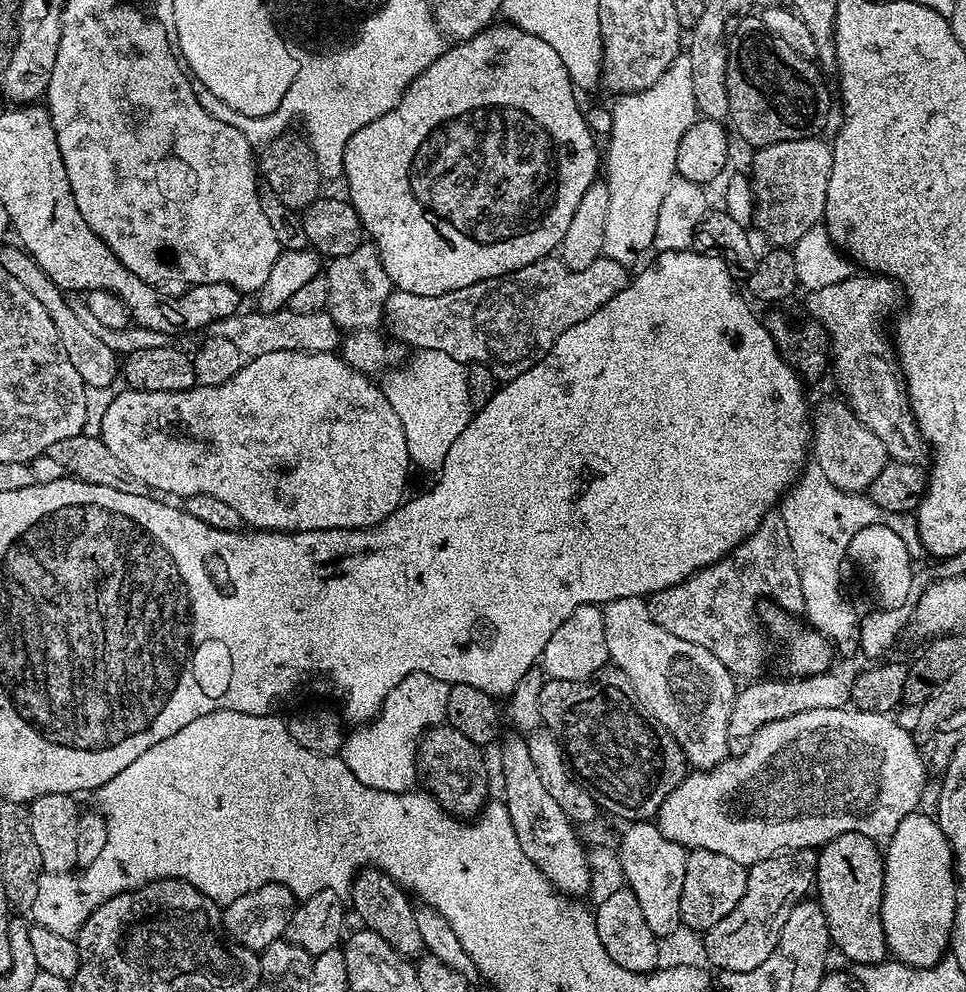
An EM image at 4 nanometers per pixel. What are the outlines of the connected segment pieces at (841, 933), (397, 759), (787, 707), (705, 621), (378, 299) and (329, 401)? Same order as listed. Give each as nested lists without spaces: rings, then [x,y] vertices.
[[[847,832],[823,845],[816,858],[814,892],[828,923],[828,938],[835,951],[837,948],[853,965],[879,964],[889,955],[882,930],[884,857],[877,841],[866,834]]]
[[[415,672],[402,678],[402,682],[386,694],[376,719],[353,727],[345,735],[338,755],[346,762],[350,774],[374,790],[409,791],[415,785],[412,783],[418,780],[416,745],[428,729],[445,723],[448,690],[449,685],[427,676],[425,672]]]
[[[835,671],[820,672],[818,675],[791,678],[792,680],[778,680],[776,682],[762,682],[758,680],[746,688],[737,691],[735,704],[730,716],[729,734],[731,739],[750,738],[762,726],[770,722],[780,721],[782,718],[793,717],[794,714],[812,709],[838,709],[847,707],[850,699],[850,685],[848,678],[844,678]]]
[[[780,510],[766,513],[760,525],[737,548],[709,568],[695,572],[680,584],[651,593],[647,597],[648,613],[662,630],[670,630],[677,638],[710,650],[736,678],[756,678],[764,668],[766,636],[758,616],[756,620],[756,603],[763,596],[769,596],[776,603],[773,605],[789,614],[803,613],[802,582],[798,578],[794,546]]]
[[[365,242],[350,254],[331,257],[326,264],[326,275],[329,280],[329,298],[326,311],[341,333],[352,333],[355,328],[372,328],[372,324],[381,327],[384,320],[384,304],[394,290],[392,279],[382,266],[382,258],[376,245]]]
[[[275,352],[274,354],[262,354],[261,356],[251,357],[244,367],[238,370],[238,374],[234,374],[232,380],[222,382],[218,386],[197,386],[185,392],[117,391],[116,397],[110,402],[110,406],[106,406],[106,414],[102,418],[99,437],[110,450],[110,454],[114,454],[114,458],[118,458],[118,462],[122,462],[122,466],[126,466],[126,470],[130,470],[130,474],[134,474],[134,478],[138,478],[138,482],[145,489],[151,490],[156,494],[169,492],[172,496],[209,496],[210,499],[217,500],[220,504],[225,504],[230,511],[237,512],[248,523],[245,525],[252,530],[263,530],[265,532],[305,532],[306,530],[330,530],[331,528],[373,528],[374,525],[381,524],[395,508],[400,507],[402,501],[405,499],[406,493],[404,493],[404,487],[408,484],[410,461],[408,451],[406,450],[406,430],[402,430],[402,422],[398,419],[398,414],[394,414],[394,406],[390,406],[383,387],[377,381],[375,384],[374,381],[367,380],[360,372],[363,371],[359,367],[345,362],[336,352]]]

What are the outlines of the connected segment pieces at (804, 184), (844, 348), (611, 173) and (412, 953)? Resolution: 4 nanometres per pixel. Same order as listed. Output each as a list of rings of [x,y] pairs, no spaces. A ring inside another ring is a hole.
[[[820,138],[794,142],[774,142],[774,146],[755,149],[752,155],[752,200],[756,203],[755,227],[764,231],[772,246],[796,244],[811,228],[823,221],[826,186],[830,186],[832,150]]]
[[[853,274],[842,282],[834,282],[834,286],[813,288],[807,293],[807,315],[819,322],[828,335],[830,345],[830,368],[836,371],[836,380],[840,383],[843,399],[852,413],[874,434],[878,434],[882,446],[886,446],[889,457],[898,462],[915,464],[926,456],[926,445],[916,424],[914,410],[910,406],[910,398],[904,387],[904,375],[900,373],[900,365],[890,347],[890,340],[884,337],[884,315],[900,302],[900,288],[891,279],[879,274]]]
[[[679,56],[669,66],[668,72],[652,88],[635,94],[624,94],[617,104],[611,105],[612,135],[607,137],[608,152],[604,156],[604,183],[607,186],[608,202],[606,225],[603,240],[603,255],[628,266],[646,250],[652,248],[654,233],[658,226],[658,213],[662,201],[670,188],[670,182],[677,175],[679,167],[680,143],[682,134],[698,119],[698,111],[692,85],[692,71],[686,56]]]
[[[371,866],[363,869],[352,881],[350,885],[351,892],[351,911],[353,908],[360,915],[360,920],[364,923],[361,925],[367,931],[386,938],[386,942],[390,942],[390,946],[394,946],[394,950],[398,950],[398,954],[403,956],[416,958],[425,951],[422,934],[418,930],[418,922],[416,921],[416,908],[410,899],[409,893],[400,885],[395,884],[385,872]]]

